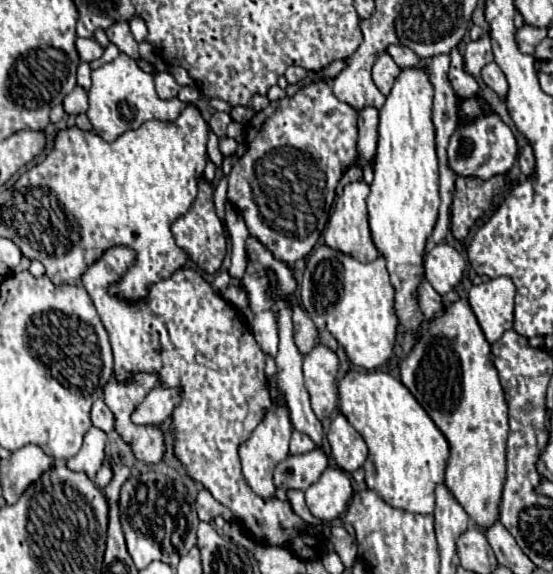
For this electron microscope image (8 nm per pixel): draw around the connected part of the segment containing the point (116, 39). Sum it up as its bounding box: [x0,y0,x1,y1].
[106,22,156,74]

